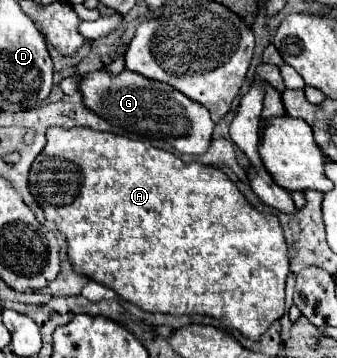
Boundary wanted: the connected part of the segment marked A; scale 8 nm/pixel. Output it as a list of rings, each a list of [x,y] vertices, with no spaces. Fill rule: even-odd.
[[[49,127],[47,129],[47,145],[43,153],[37,157],[37,161],[31,167],[29,173],[29,189],[37,203],[43,207],[45,217],[57,225],[57,229],[67,237],[69,243],[69,257],[73,261],[73,267],[77,273],[111,287],[117,295],[121,295],[125,301],[137,305],[143,311],[149,313],[171,313],[171,315],[211,315],[215,319],[221,319],[227,327],[233,327],[241,331],[245,337],[259,341],[273,321],[283,317],[285,311],[285,279],[289,275],[289,255],[287,255],[287,243],[283,237],[283,229],[275,215],[261,213],[255,207],[249,205],[249,201],[243,197],[243,193],[233,185],[233,181],[215,167],[205,167],[201,163],[183,163],[179,157],[175,157],[169,151],[163,151],[150,143],[142,140],[127,139],[121,135],[101,133],[93,131],[89,127]]]

